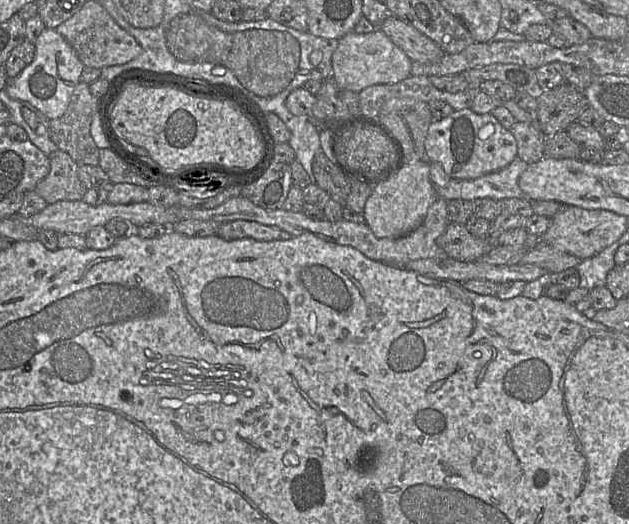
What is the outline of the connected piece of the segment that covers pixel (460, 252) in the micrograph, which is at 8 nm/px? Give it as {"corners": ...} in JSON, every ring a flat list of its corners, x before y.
{"corners":[[450,223,444,233,438,237,437,244,449,258,462,262,480,259,491,246,486,238,473,236,465,224]]}

